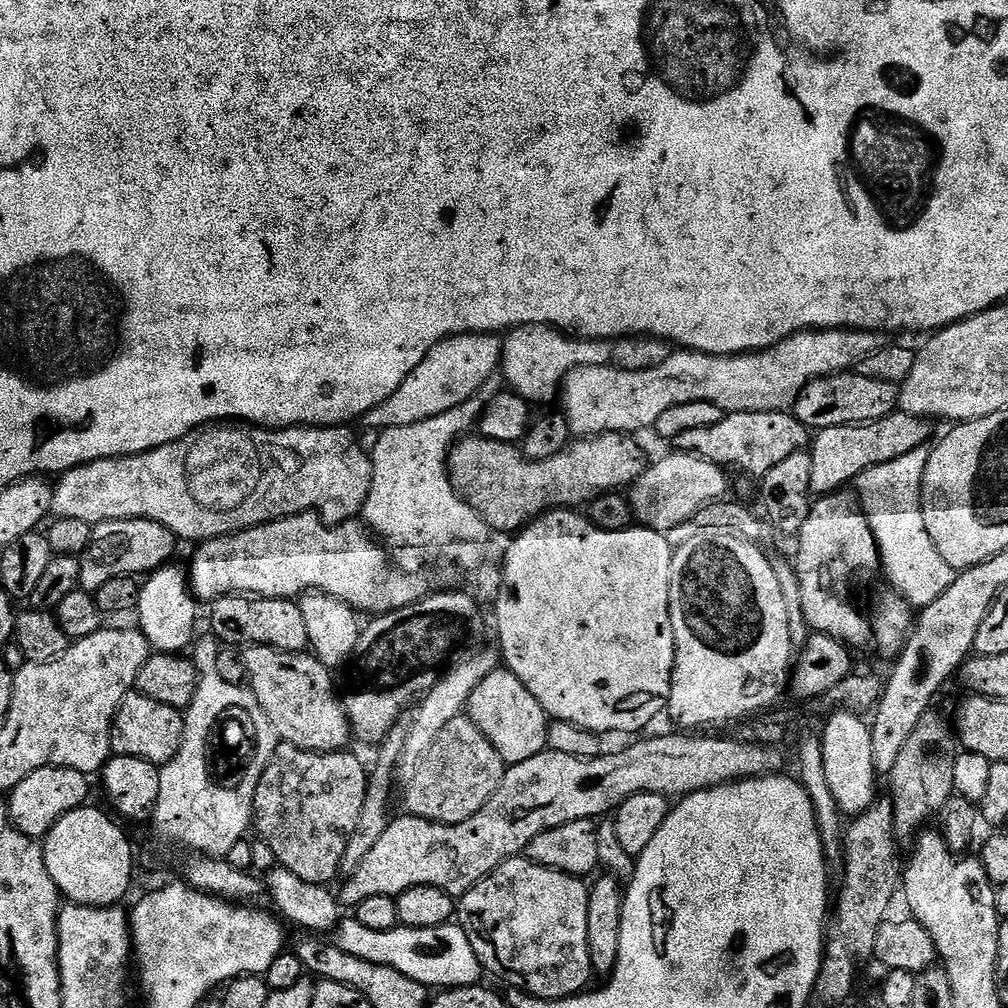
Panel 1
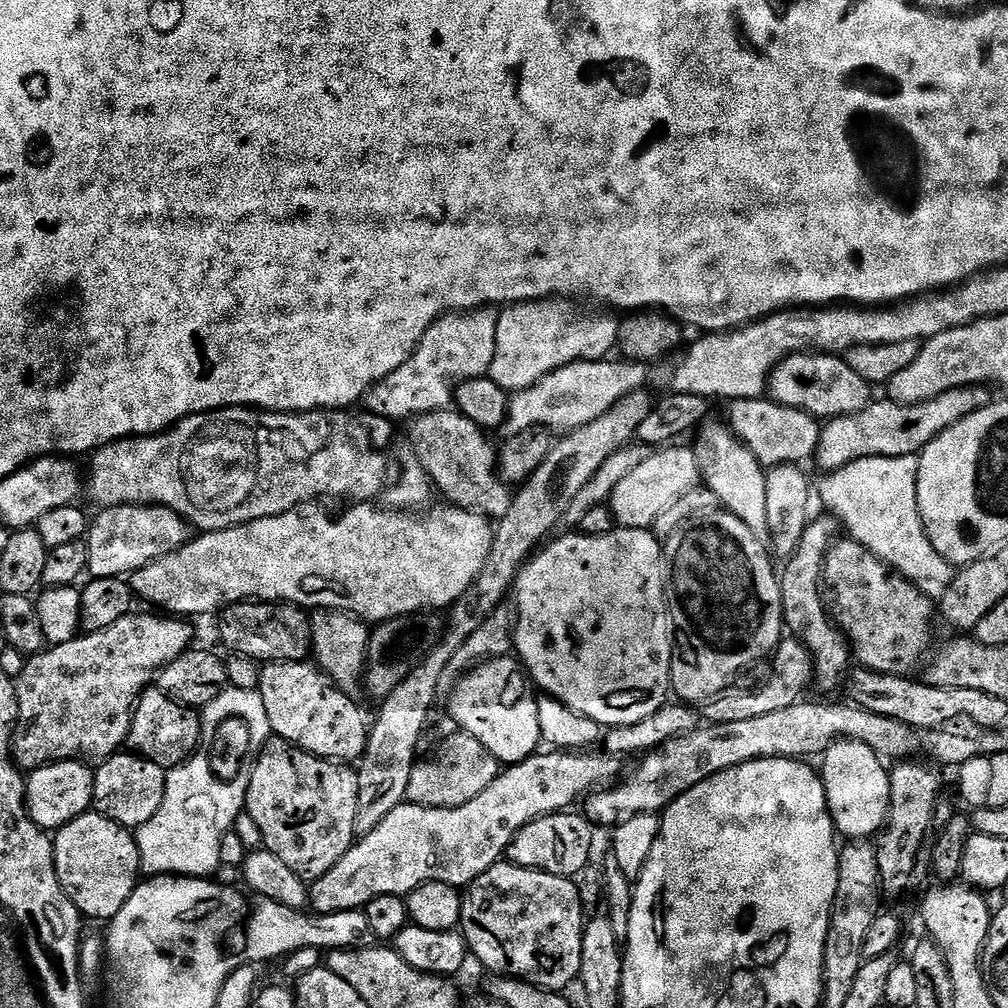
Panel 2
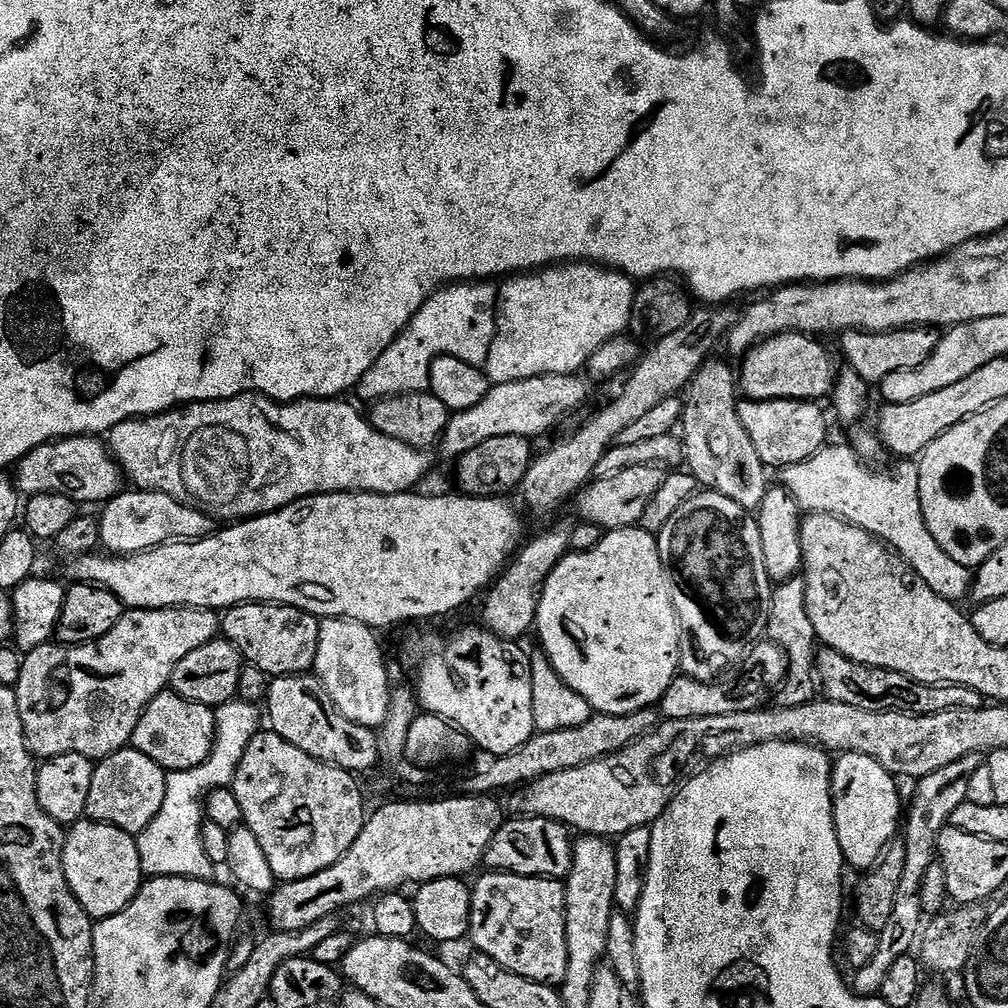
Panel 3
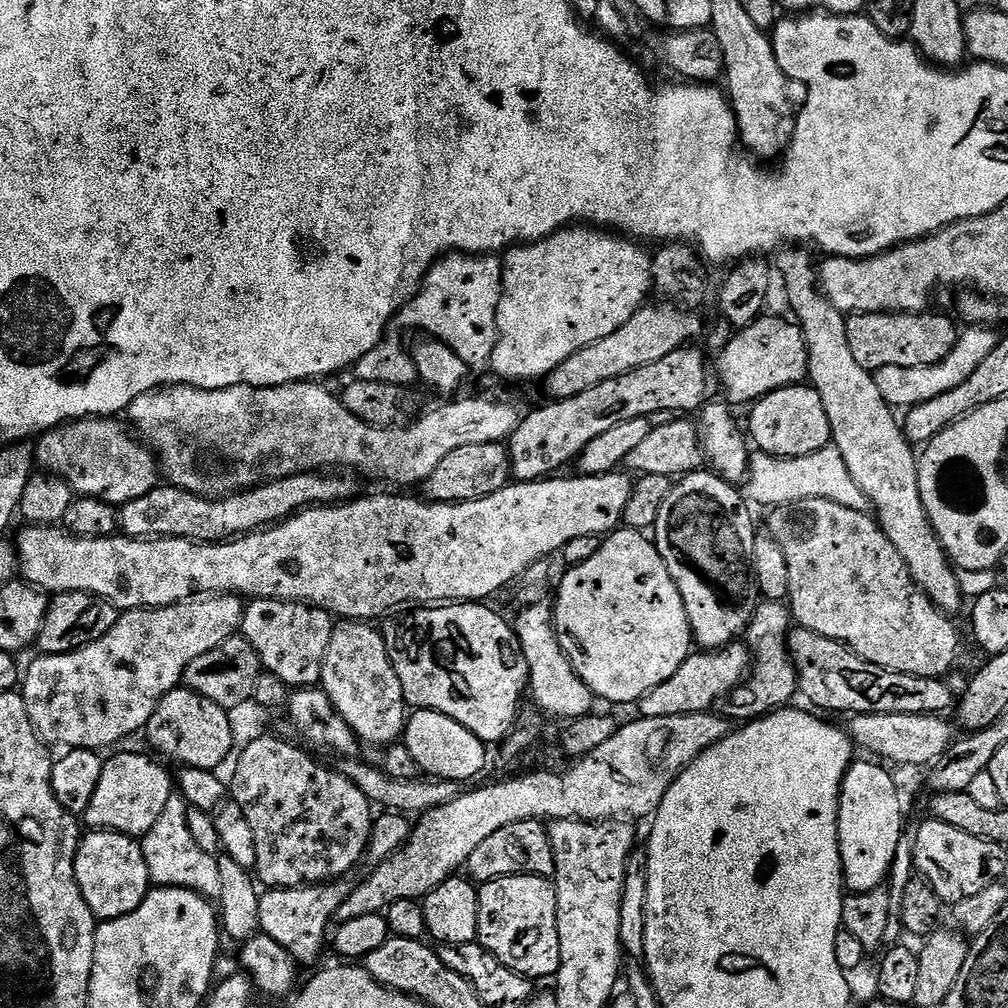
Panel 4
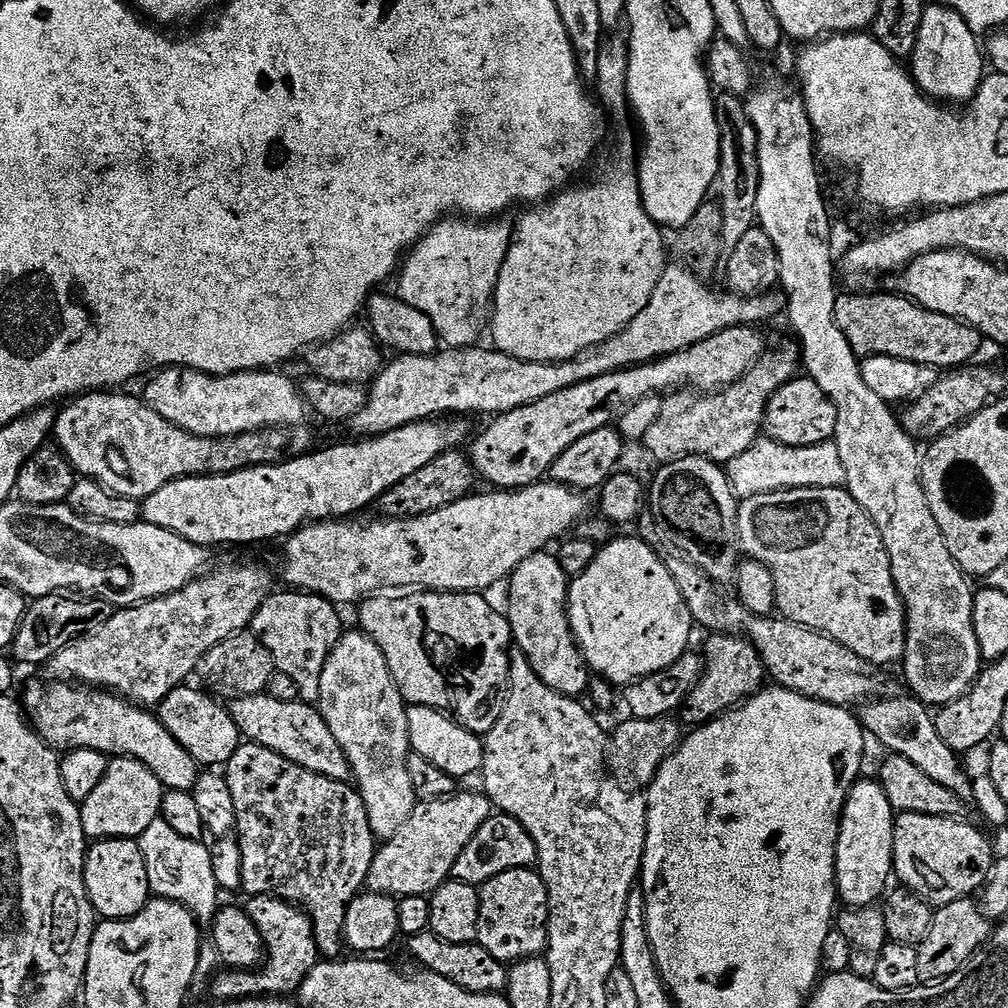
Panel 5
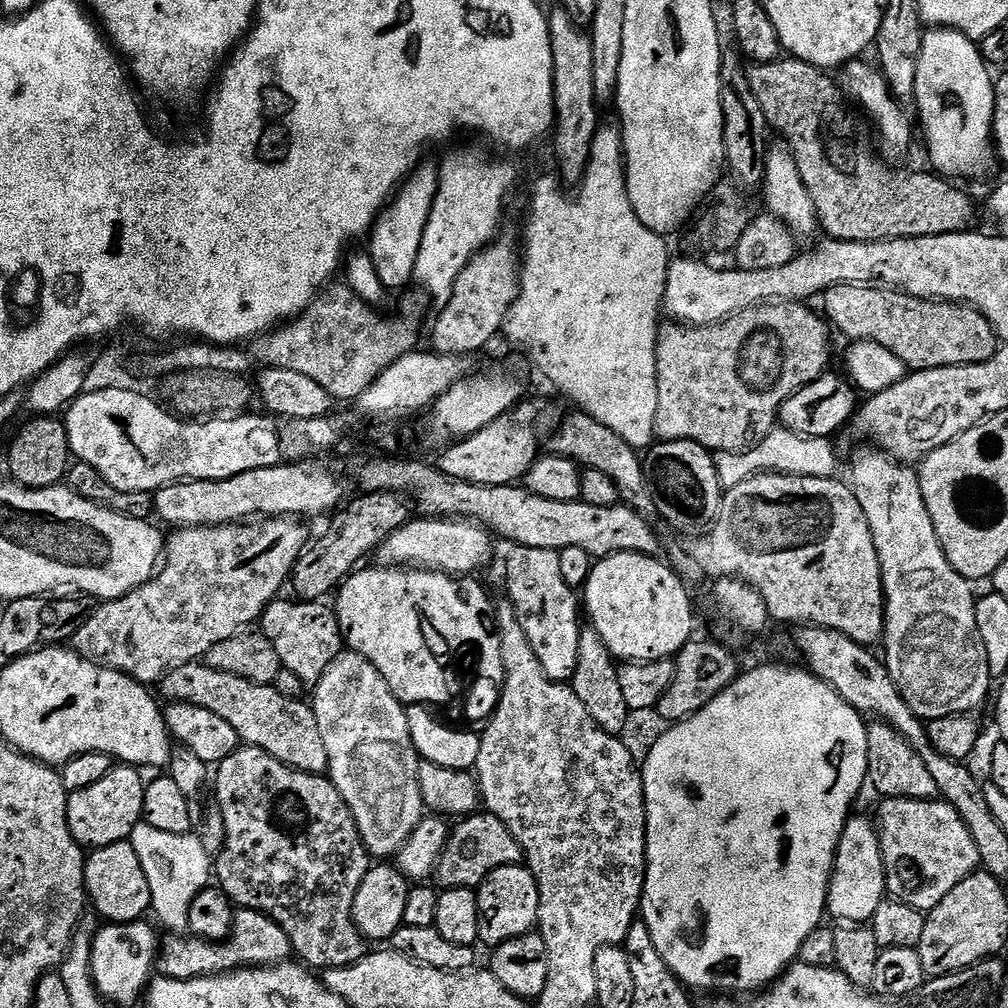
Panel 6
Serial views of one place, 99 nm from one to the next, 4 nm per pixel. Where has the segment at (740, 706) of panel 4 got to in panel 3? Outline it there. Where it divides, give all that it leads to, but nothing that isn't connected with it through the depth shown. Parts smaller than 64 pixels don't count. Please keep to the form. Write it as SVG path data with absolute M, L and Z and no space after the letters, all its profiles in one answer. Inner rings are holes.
M803 579L787 580L784 584L775 585L766 636L781 648L788 659L788 676L784 680L783 688L774 697L777 708L793 708L809 704L818 696L818 680L814 675L814 669L818 664L818 639L814 622L810 622L808 617L806 602L806 586Z

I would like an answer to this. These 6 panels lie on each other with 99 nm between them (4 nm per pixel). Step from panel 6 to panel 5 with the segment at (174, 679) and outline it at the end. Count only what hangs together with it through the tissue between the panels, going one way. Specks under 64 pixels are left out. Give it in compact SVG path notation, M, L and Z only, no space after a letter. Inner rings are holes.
M261 694L235 697L231 701L230 711L245 741L262 746L266 750L274 750L274 754L282 754L282 758L314 774L322 774L331 780L352 780L350 762L342 746L338 746L338 738L334 738L330 726L326 726L326 718L322 718L319 707L306 704L301 699L278 702L278 698Z

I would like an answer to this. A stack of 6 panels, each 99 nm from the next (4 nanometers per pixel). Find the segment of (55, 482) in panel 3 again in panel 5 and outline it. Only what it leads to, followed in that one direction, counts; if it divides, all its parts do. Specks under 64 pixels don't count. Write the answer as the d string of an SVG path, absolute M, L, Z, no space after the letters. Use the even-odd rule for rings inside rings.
M97 390L65 403L56 417L54 444L81 477L96 480L119 496L141 502L154 494L154 490L162 490L166 482L183 476L223 474L237 472L239 468L255 468L258 464L279 464L293 451L292 444L300 454L313 447L312 436L304 426L295 429L293 440L293 429L288 426L260 428L257 432L223 440L206 440L183 432L162 418L139 395L116 395L120 394Z

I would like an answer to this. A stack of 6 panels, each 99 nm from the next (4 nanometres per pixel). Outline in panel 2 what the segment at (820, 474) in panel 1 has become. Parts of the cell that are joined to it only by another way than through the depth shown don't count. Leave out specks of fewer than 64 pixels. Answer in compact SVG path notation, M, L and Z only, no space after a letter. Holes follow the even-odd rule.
M971 384L965 388L948 390L946 394L938 394L938 398L917 404L896 404L887 398L877 399L858 414L839 416L821 427L815 463L820 463L824 470L831 470L862 458L915 456L923 452L927 444L934 442L938 434L993 403L994 396L988 392L991 391L987 387Z

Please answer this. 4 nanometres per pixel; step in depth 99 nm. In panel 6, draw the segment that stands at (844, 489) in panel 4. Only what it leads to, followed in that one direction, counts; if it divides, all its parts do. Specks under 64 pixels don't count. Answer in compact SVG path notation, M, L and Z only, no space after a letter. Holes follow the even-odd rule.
M777 426L770 435L747 452L717 452L716 469L720 485L726 490L738 486L751 476L761 472L782 472L786 476L805 476L806 478L833 478L836 473L836 448L829 437L810 438L794 434L794 430Z

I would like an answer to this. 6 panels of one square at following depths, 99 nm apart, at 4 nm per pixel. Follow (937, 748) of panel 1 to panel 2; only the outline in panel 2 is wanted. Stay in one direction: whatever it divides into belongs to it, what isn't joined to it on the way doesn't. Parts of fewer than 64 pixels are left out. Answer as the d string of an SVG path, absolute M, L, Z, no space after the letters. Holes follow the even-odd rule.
M900 762L891 769L888 820L874 840L878 854L880 890L885 901L906 895L912 880L917 879L916 864L922 858L920 847L923 846L924 839L925 844L929 839L928 830L931 827L933 829L936 806L942 799L940 787L944 780L940 777L941 769L928 762L916 763L920 762Z

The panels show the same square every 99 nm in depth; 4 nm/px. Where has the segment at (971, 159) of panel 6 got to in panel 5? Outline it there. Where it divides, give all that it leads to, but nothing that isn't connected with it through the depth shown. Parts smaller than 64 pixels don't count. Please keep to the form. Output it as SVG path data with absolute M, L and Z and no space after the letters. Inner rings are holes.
M929 3L922 14L918 42L910 57L910 75L920 91L937 102L947 102L952 106L959 105L959 100L971 102L986 75L986 56L981 41L979 44L976 40L979 40L977 33L972 32L947 3Z

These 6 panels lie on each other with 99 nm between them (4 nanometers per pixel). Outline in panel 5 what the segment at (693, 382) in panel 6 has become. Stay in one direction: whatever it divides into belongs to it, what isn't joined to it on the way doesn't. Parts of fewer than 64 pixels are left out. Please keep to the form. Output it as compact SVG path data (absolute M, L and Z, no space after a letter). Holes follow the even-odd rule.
M795 343L784 344L781 346L781 348L774 349L773 352L772 349L765 351L764 355L761 356L760 359L748 369L748 372L746 375L744 375L744 378L736 381L736 383L732 384L729 388L721 388L719 392L714 392L711 394L701 394L695 390L677 390L671 394L665 395L663 397L664 404L662 400L662 403L658 408L658 415L654 418L654 426L650 426L650 430L646 430L646 434L644 435L642 441L642 447L644 447L645 450L648 451L654 459L656 459L656 462L659 462L660 464L668 464L672 460L681 460L687 456L704 456L707 458L707 460L714 461L715 464L727 466L731 460L738 458L738 454L742 454L746 450L750 450L750 446L755 440L761 439L762 429L764 426L764 415L766 414L766 406L770 402L770 398L772 395L774 395L774 393L776 393L776 391L778 391L778 389L781 388L783 384L788 384L790 381L797 379L801 368L802 357L800 355L799 347L797 347Z

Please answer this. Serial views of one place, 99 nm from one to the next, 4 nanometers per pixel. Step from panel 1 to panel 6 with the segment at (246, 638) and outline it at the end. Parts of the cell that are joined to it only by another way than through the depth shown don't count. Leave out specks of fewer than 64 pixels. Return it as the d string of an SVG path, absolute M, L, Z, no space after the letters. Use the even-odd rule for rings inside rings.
M277 598L264 609L258 621L259 631L270 638L270 646L278 650L280 667L290 670L303 682L305 689L314 690L326 670L345 651L344 636L335 611L327 603L314 600Z

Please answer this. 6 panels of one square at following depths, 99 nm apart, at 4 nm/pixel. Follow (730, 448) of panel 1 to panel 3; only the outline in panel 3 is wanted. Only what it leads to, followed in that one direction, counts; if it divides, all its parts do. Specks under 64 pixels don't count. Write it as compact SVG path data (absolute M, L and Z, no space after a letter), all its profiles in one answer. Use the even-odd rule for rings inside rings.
M744 398L738 403L738 418L742 418L742 426L746 434L750 434L750 442L754 442L754 450L758 450L758 458L762 458L764 467L779 470L806 462L829 443L828 420L820 408L823 407L819 403L810 400Z

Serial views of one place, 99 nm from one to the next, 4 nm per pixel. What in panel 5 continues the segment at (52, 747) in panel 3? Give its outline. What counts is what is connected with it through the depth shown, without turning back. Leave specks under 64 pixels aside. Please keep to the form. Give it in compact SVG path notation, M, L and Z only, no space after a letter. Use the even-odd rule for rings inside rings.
M228 564L217 572L209 571L192 580L185 588L145 604L134 604L131 608L113 611L110 622L106 622L89 636L70 641L67 646L48 661L46 671L56 682L79 682L84 686L95 686L115 695L123 696L140 706L159 706L169 694L185 683L188 675L195 673L200 659L218 642L236 636L251 625L258 606L273 591L272 576L260 564Z

